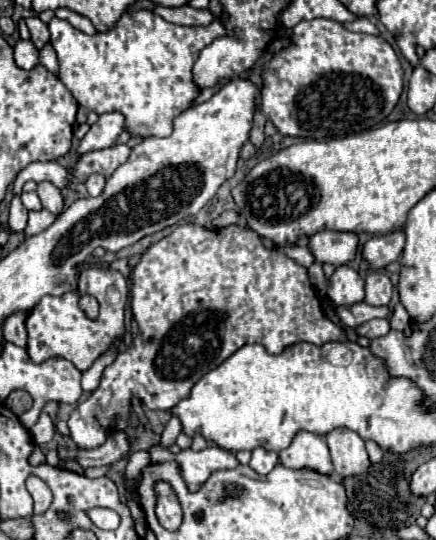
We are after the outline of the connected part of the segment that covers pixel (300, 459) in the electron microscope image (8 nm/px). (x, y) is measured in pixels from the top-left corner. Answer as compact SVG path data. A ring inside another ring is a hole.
M298 433L288 449L280 451L280 463L290 469L312 469L320 475L334 475L326 439L314 433Z

